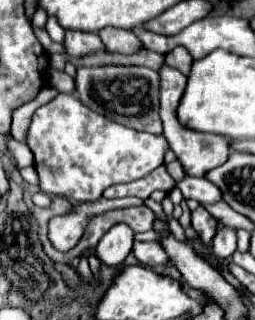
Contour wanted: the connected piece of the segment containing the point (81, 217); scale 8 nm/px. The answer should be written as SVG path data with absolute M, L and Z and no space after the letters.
M101 197L95 202L73 204L71 212L49 220L49 240L59 252L69 252L71 248L75 248L79 244L87 224L93 216L99 216L99 214L115 210L115 208L129 208L129 206L139 206L139 204L143 204L143 200L105 197Z

